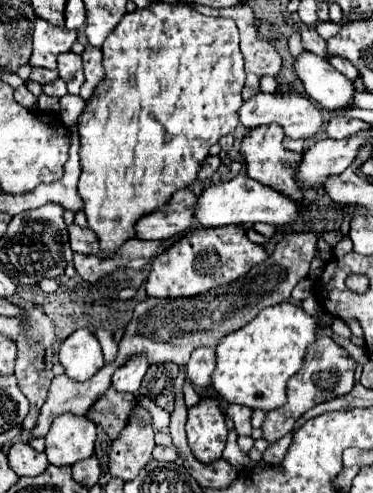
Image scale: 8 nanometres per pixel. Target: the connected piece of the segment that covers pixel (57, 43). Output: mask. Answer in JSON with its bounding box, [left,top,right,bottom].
[29,19,77,69]

